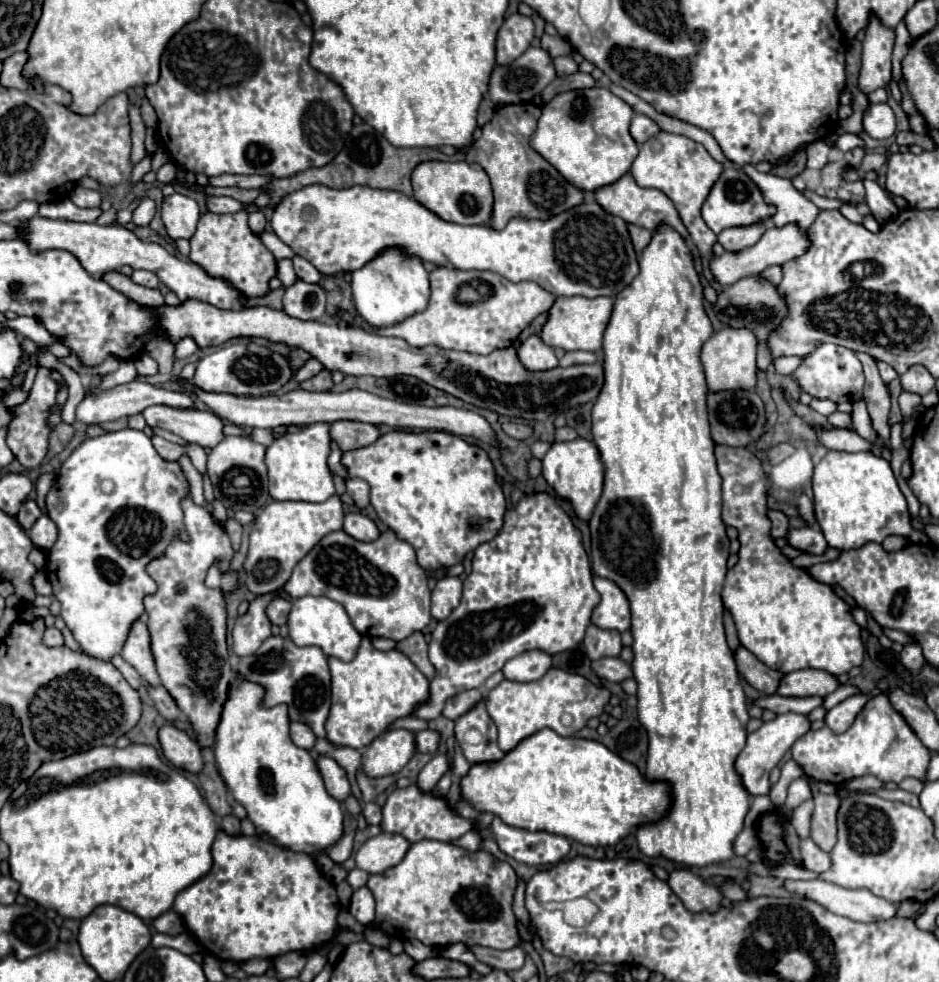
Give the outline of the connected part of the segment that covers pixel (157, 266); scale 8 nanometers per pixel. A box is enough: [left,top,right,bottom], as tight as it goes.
[25,218,241,310]

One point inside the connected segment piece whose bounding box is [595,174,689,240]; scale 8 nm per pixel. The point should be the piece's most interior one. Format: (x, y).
(646, 207)

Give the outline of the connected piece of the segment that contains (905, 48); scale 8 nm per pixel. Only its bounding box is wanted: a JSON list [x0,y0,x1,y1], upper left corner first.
[892,21,914,85]

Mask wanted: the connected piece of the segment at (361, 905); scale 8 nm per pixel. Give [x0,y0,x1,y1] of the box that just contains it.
[349,888,375,926]

